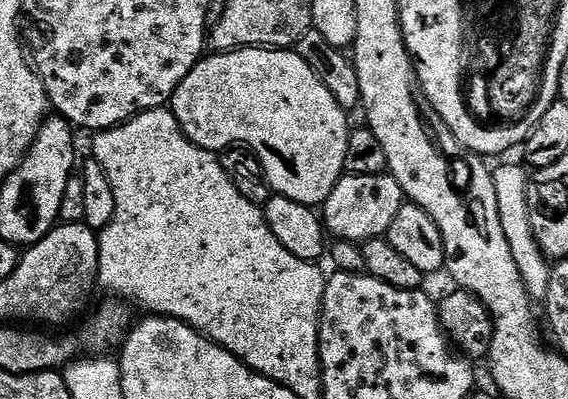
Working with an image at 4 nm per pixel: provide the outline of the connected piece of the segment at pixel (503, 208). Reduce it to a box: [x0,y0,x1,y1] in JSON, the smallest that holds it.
[493,164,551,302]

